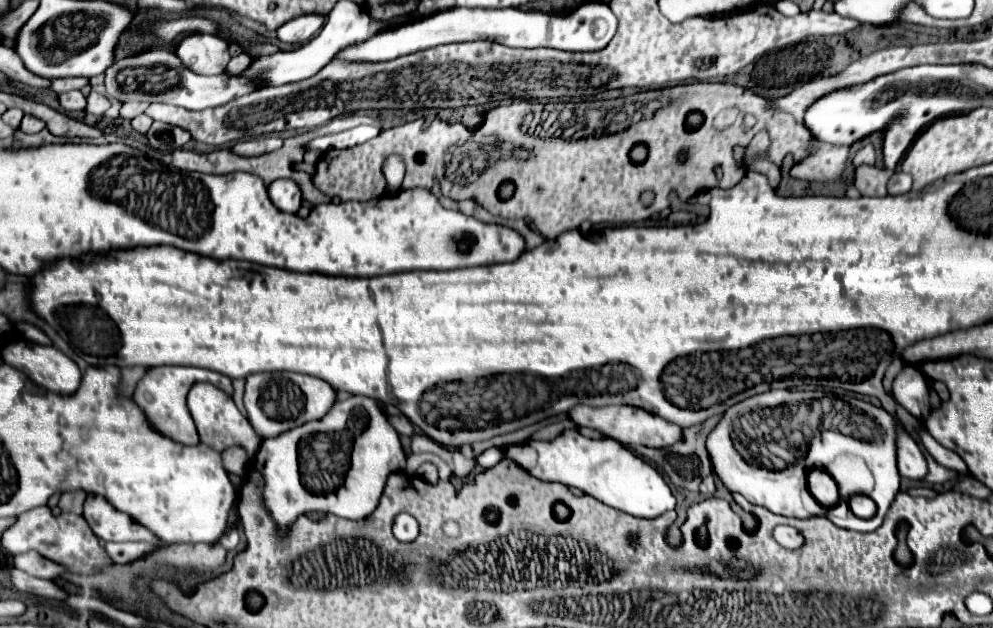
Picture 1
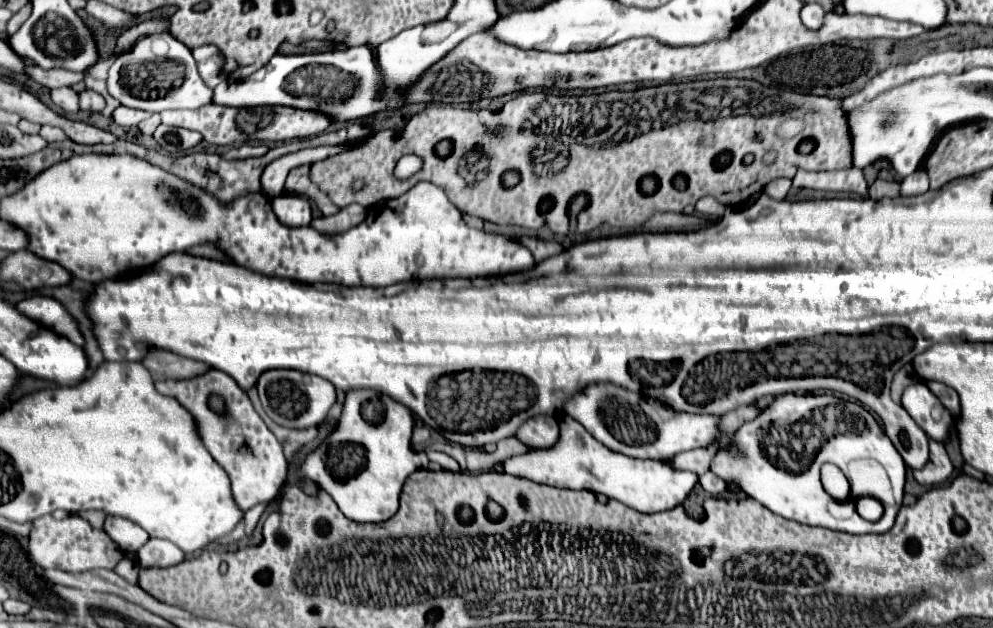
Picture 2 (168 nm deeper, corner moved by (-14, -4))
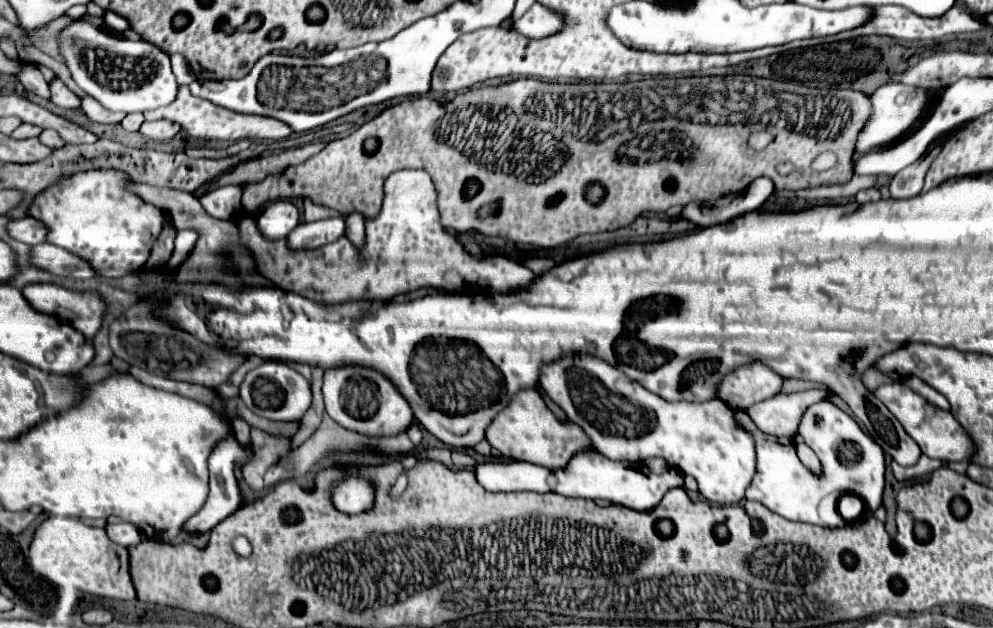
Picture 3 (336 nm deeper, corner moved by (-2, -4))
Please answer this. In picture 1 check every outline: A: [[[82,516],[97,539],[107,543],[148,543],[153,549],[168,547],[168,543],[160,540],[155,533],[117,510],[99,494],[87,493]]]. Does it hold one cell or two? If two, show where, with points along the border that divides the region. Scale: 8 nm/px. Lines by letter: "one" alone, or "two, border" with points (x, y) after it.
A: one

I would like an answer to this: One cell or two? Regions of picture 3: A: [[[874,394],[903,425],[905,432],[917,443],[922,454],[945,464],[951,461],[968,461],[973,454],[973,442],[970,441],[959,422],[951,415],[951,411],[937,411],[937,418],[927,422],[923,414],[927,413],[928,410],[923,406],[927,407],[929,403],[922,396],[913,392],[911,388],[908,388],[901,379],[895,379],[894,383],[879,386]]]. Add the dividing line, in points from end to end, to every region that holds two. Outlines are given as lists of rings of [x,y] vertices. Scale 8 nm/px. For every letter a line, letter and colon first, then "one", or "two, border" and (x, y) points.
A: one

